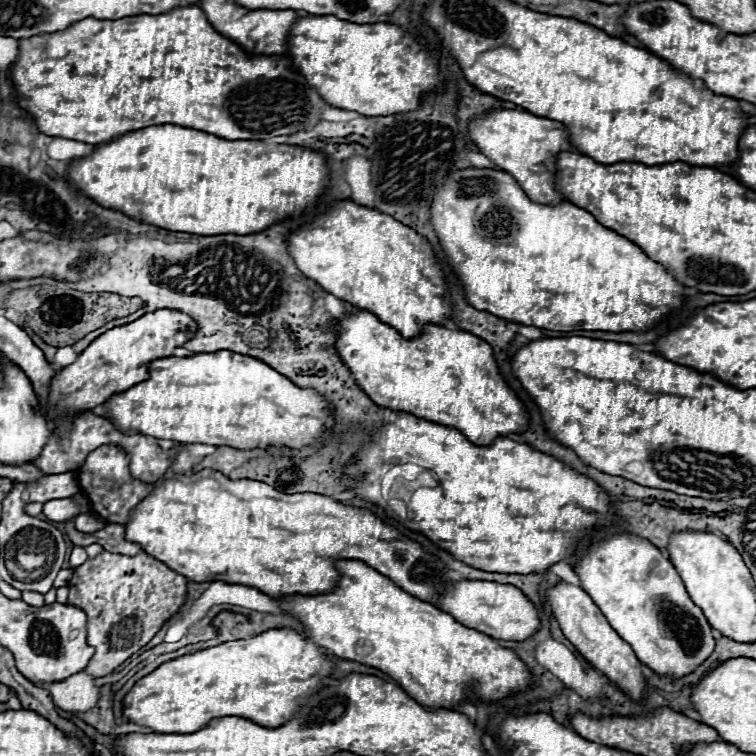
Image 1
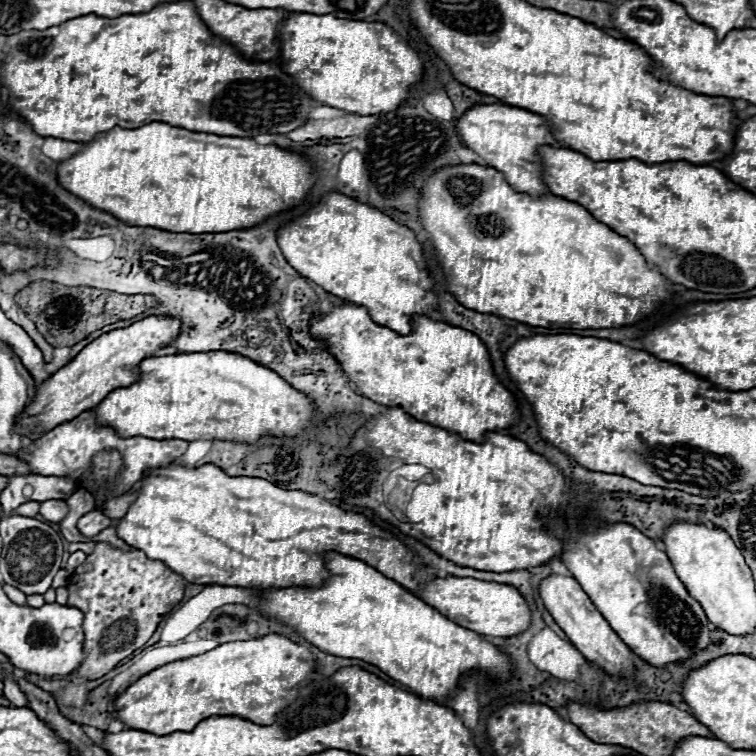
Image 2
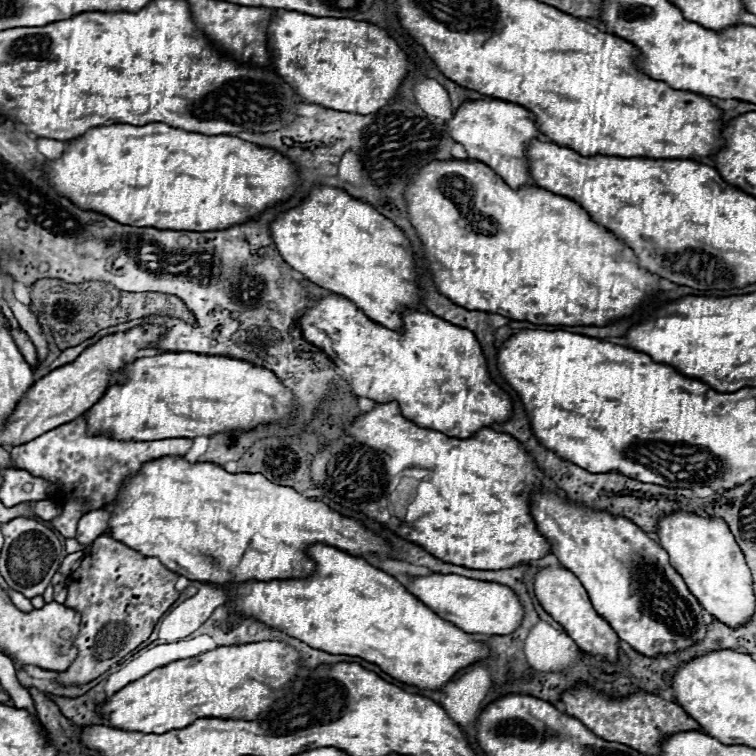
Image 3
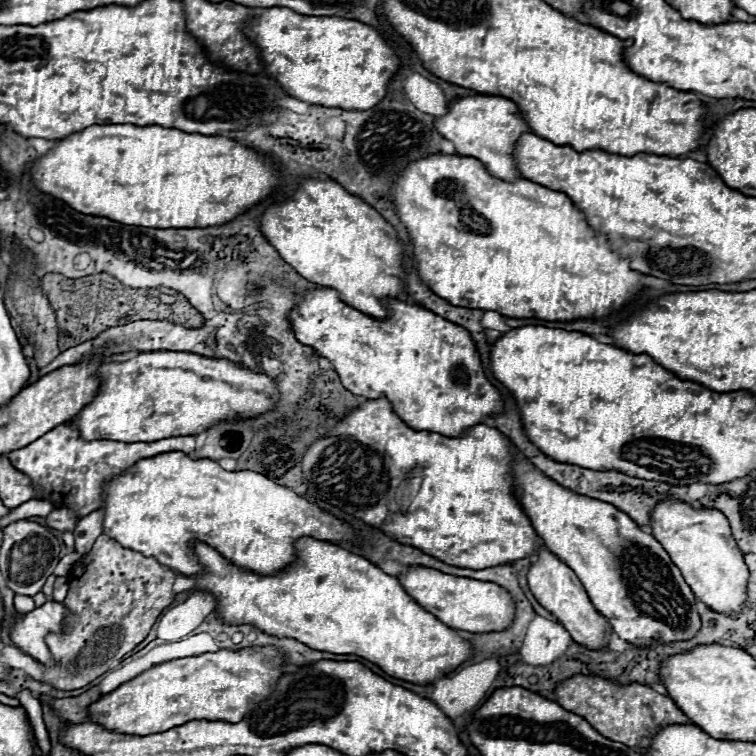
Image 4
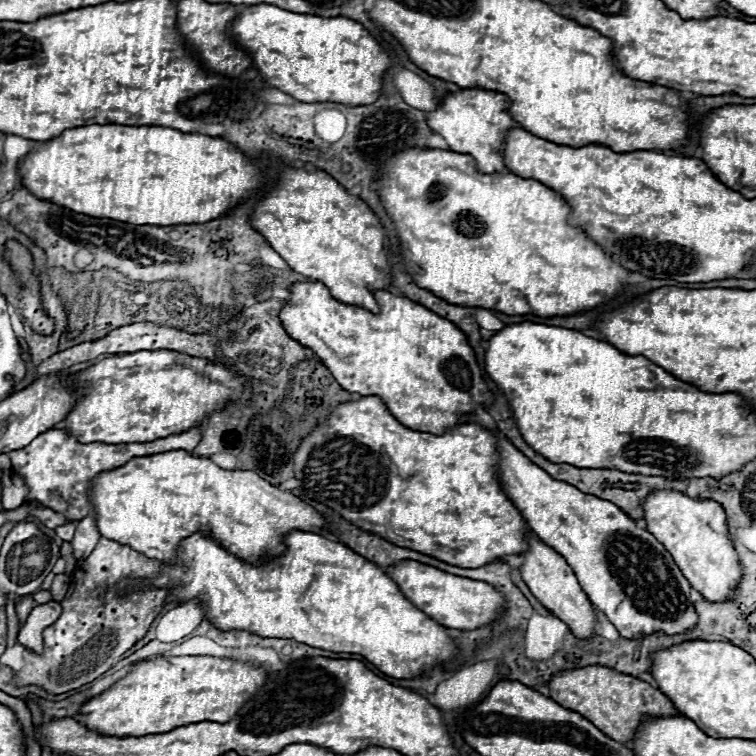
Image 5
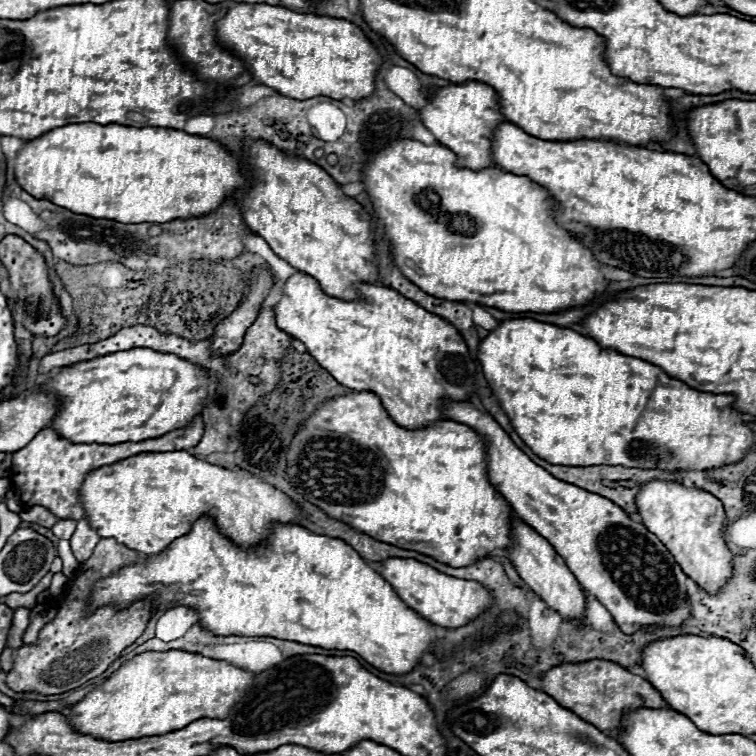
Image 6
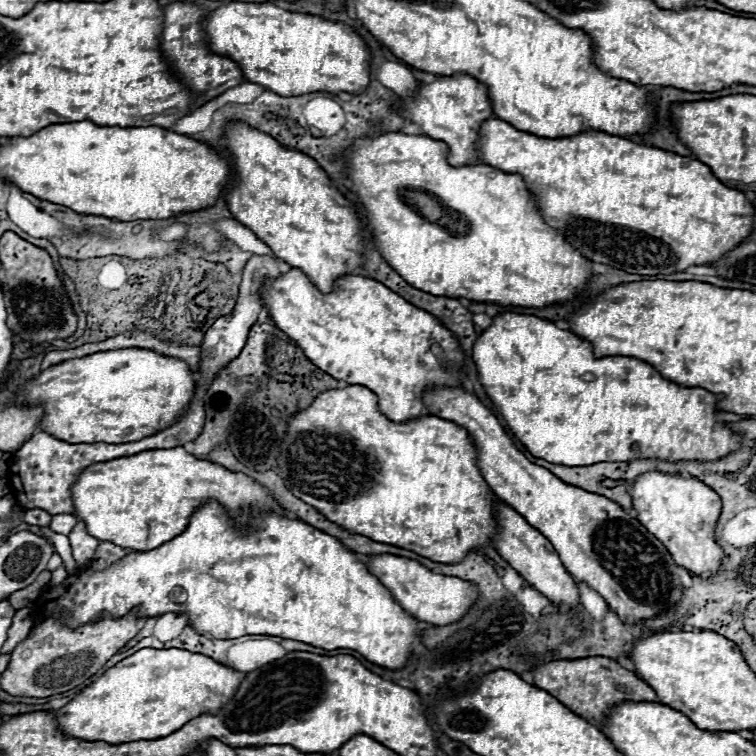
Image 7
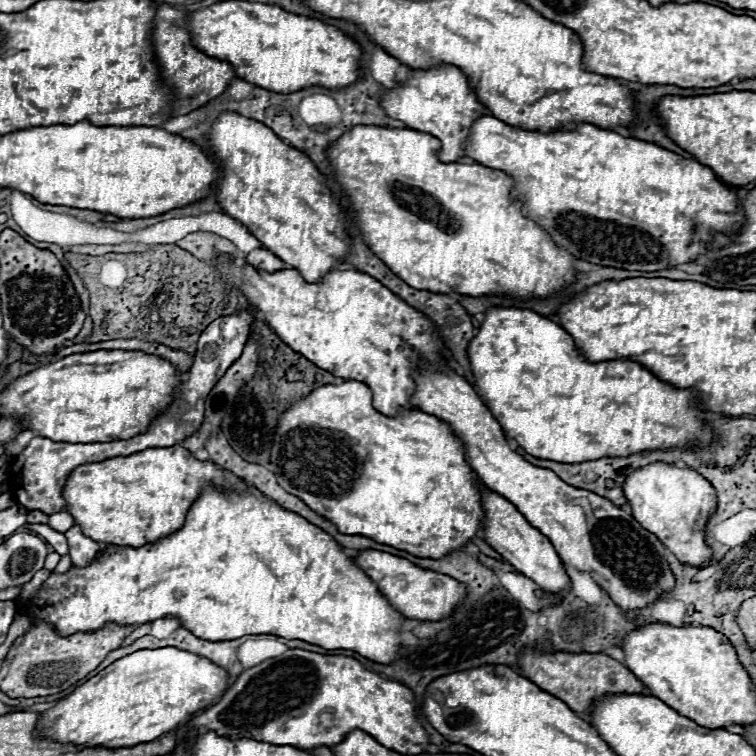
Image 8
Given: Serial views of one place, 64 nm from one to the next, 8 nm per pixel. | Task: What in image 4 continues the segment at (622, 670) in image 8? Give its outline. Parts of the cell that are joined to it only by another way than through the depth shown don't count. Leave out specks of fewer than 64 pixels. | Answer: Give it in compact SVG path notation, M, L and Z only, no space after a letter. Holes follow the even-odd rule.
M580 674L580 676L570 676L562 680L554 688L554 698L564 710L570 710L586 718L602 736L614 742L622 742L626 746L648 748L658 728L666 724L690 722L668 696L658 694L650 686L644 686L638 682L620 684L618 680L602 678L596 674Z

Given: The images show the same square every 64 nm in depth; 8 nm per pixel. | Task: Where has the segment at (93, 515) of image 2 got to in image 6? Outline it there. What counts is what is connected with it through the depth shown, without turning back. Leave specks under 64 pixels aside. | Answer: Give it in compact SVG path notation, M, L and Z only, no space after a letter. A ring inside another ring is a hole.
M84 518L84 520L80 520L80 522L78 522L76 532L74 532L74 534L72 534L72 538L70 538L72 552L74 552L76 560L78 560L78 562L88 560L88 556L92 556L92 552L94 552L96 544L98 544L98 540L100 540L100 536L90 528L88 520L86 520L86 518Z

